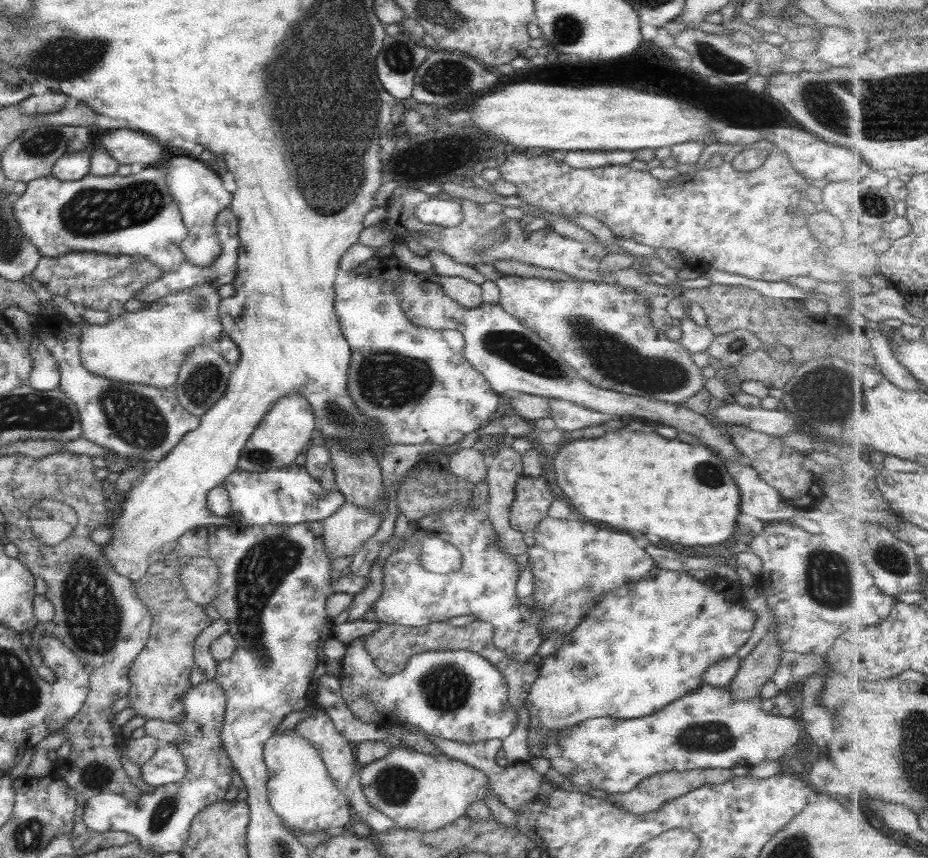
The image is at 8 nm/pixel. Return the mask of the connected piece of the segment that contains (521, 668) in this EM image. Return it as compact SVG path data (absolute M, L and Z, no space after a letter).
M499 654L503 658L501 663L493 664L501 671L507 687L508 703L515 709L524 706L527 689L537 676L539 662L527 661L525 663L513 662L507 654Z

